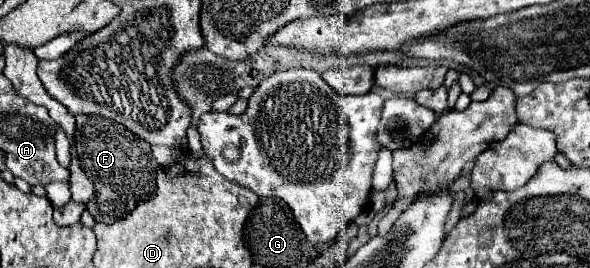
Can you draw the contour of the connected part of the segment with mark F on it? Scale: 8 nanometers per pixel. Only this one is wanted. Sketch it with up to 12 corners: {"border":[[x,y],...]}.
{"border":[[78,114],[88,212],[114,224],[154,194],[150,144],[102,116]]}

